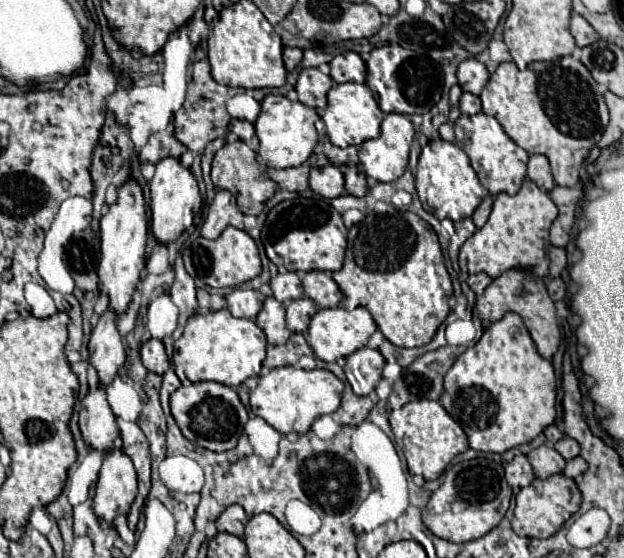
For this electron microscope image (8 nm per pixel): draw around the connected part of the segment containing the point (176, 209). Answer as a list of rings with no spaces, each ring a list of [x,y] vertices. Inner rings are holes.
[[[165,157],[157,163],[155,175],[149,181],[151,189],[151,229],[157,241],[171,243],[192,225],[193,217],[202,207],[203,198],[193,173],[175,157]]]

